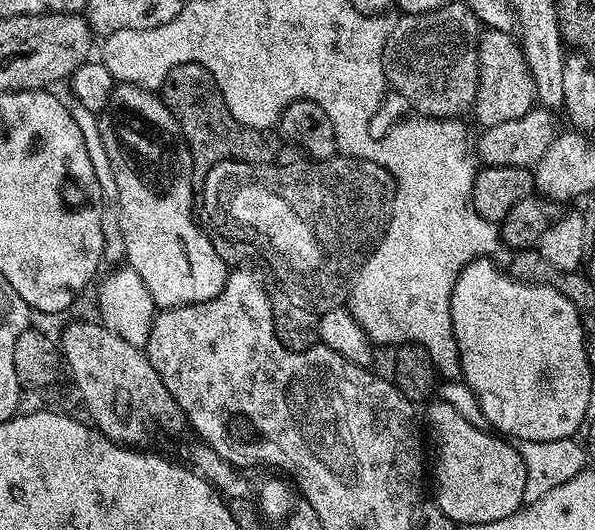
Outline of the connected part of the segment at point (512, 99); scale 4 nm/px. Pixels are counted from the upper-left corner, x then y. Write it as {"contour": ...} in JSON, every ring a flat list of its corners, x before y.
{"contour":[[486,30,484,34,477,40,477,96,471,108,471,115,481,122,482,128,523,117,534,110,537,98,520,42,508,31]]}

